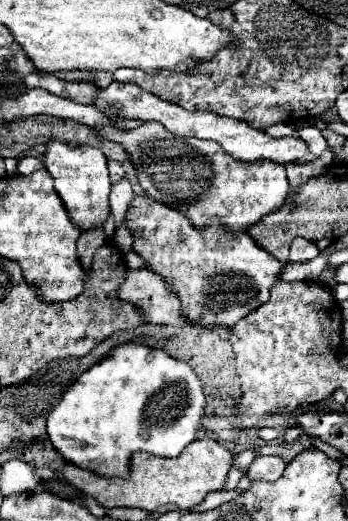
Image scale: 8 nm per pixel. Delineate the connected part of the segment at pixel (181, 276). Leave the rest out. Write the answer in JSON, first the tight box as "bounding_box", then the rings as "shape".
{"bounding_box":[125,196,285,328],"shape":[[[143,196],[133,198],[131,208],[125,214],[125,226],[133,234],[133,252],[141,256],[147,270],[163,276],[165,286],[181,300],[181,314],[199,328],[235,326],[241,318],[269,300],[269,290],[273,282],[279,280],[279,272],[285,266],[277,262],[267,250],[261,250],[247,232],[233,234],[217,218],[209,220],[203,228],[195,228],[181,212]]]}

